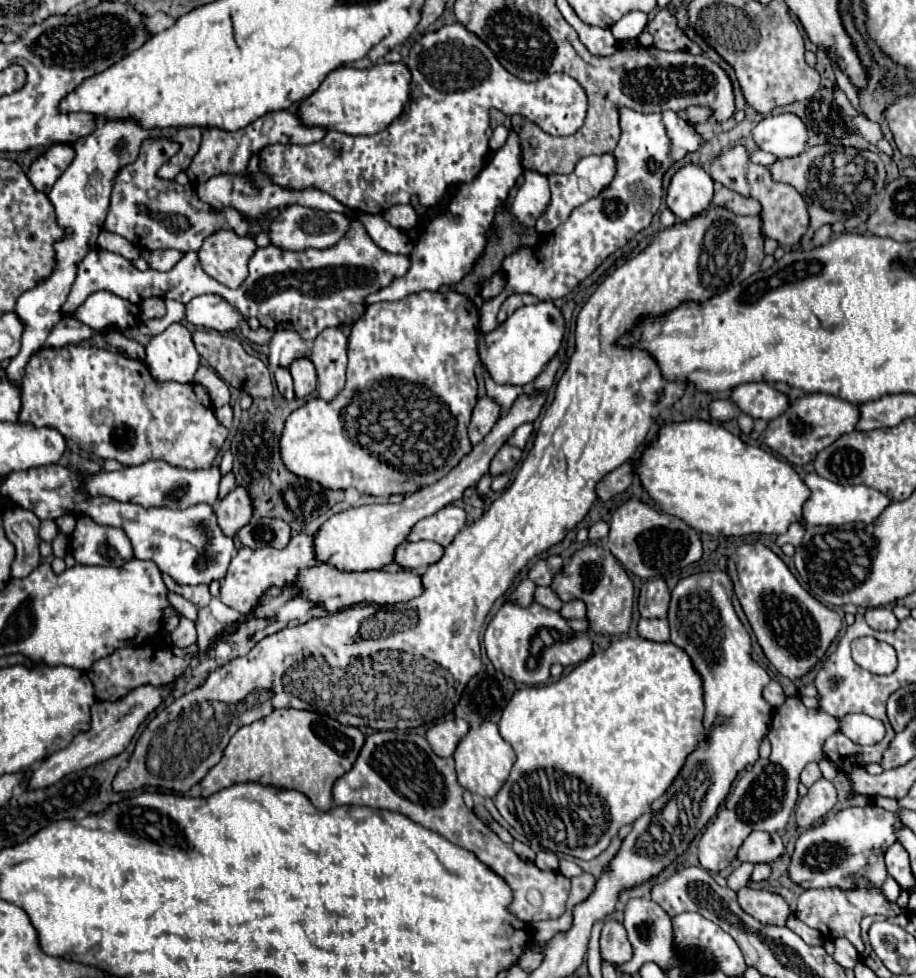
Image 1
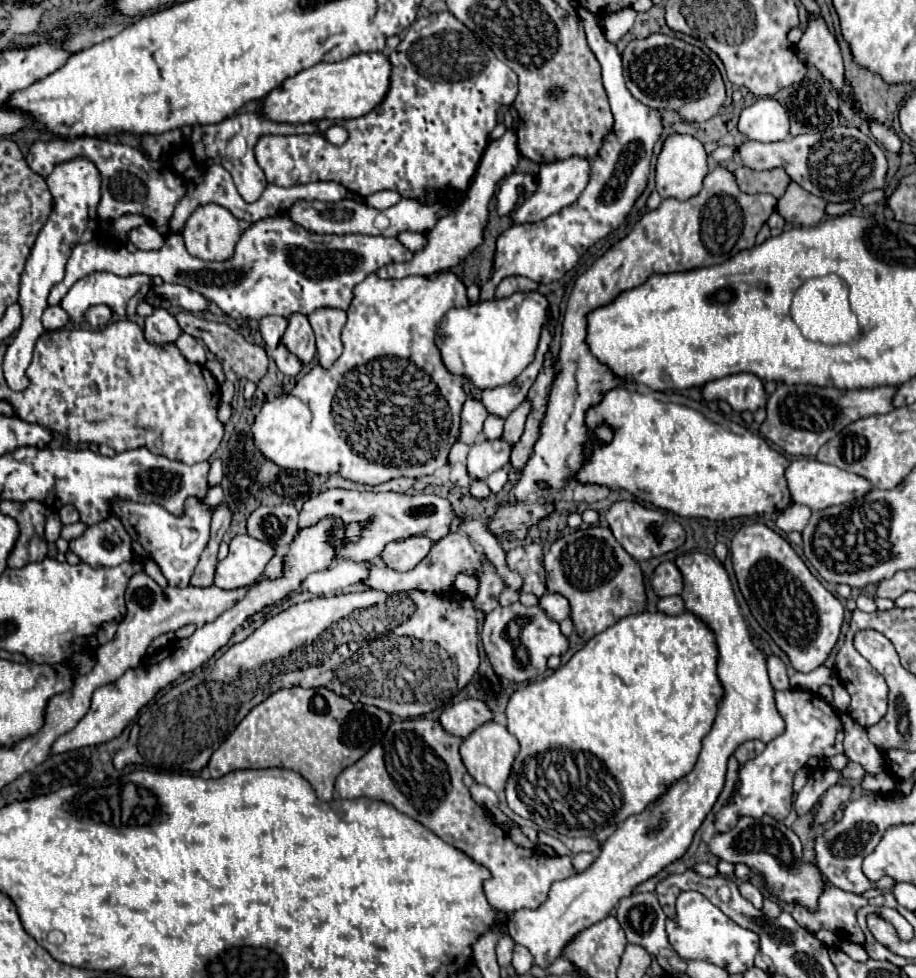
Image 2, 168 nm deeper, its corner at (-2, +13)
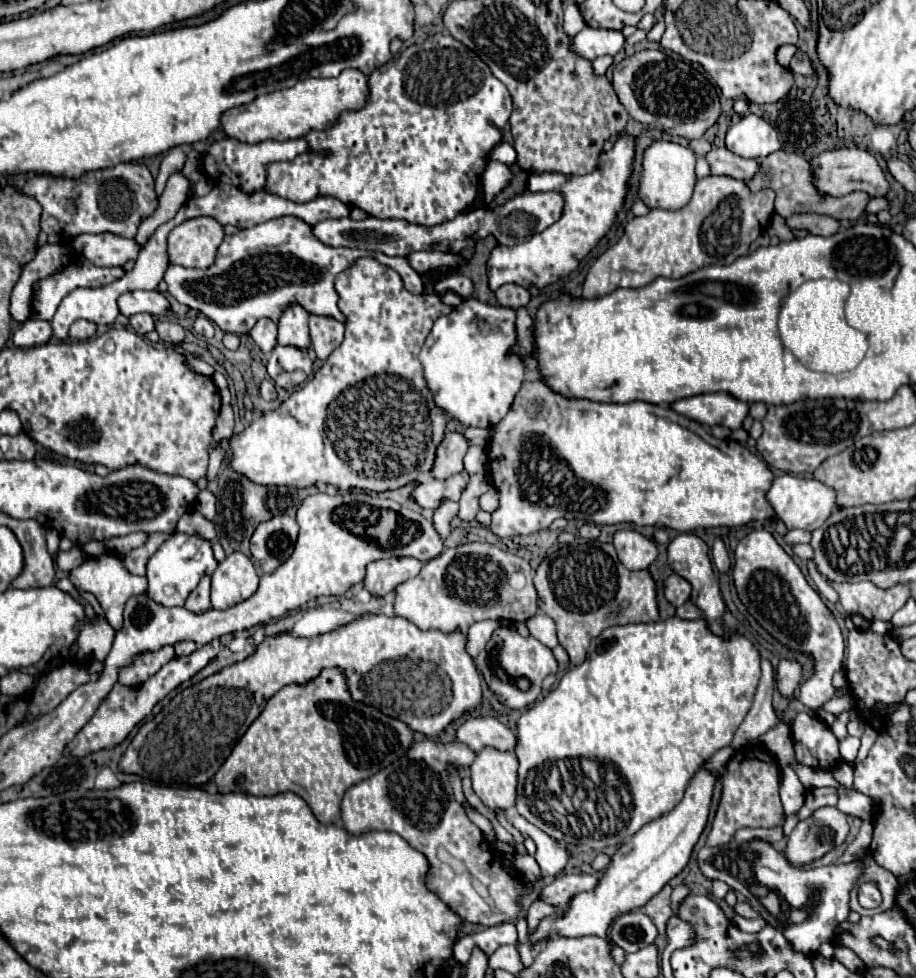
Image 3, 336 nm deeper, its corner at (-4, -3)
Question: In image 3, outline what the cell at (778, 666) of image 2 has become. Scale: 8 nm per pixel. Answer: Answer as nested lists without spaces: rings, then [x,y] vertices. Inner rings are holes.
[[[781,660],[779,666],[777,666],[777,688],[781,694],[785,696],[791,696],[793,690],[799,686],[801,682],[801,676],[803,676],[803,666],[795,660]]]

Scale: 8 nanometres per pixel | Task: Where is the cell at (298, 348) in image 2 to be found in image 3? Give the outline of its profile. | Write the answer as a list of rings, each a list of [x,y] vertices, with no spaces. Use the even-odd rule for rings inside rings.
[[[301,306],[285,308],[285,312],[279,316],[279,322],[277,322],[279,344],[309,350],[311,340],[309,340],[307,318],[309,318],[309,312],[305,312],[305,308]]]

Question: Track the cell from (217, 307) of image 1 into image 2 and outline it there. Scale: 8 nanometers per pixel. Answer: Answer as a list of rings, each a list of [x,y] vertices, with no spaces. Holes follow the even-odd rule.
[[[161,284],[161,286],[153,286],[145,298],[145,302],[149,302],[155,308],[165,308],[169,306],[179,306],[187,312],[209,312],[209,304],[211,300],[207,300],[203,294],[181,286],[181,284]]]

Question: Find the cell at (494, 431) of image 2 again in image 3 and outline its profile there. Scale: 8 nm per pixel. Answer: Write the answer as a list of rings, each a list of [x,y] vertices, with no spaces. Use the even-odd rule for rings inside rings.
[[[471,446],[469,452],[465,454],[465,472],[469,474],[477,474],[483,472],[487,468],[487,450],[485,446]]]

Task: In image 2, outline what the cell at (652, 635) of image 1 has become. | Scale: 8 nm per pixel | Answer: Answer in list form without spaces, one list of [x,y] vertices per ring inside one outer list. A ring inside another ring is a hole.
[[[667,596],[667,598],[659,600],[657,610],[663,614],[669,614],[669,616],[677,616],[677,614],[685,612],[685,606],[683,606],[681,596]]]

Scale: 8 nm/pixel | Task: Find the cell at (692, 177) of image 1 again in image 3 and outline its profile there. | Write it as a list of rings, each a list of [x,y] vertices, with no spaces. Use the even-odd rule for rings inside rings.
[[[655,140],[643,152],[641,180],[639,180],[637,196],[649,208],[679,210],[691,200],[695,180],[697,180],[695,178],[695,154],[681,144],[675,144],[675,142],[669,142],[669,140]]]

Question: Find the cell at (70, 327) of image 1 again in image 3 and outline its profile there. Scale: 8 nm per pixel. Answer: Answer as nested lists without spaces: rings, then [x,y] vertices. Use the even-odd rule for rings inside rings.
[[[27,320],[13,332],[13,344],[19,348],[31,348],[51,340],[51,326],[43,320]]]

